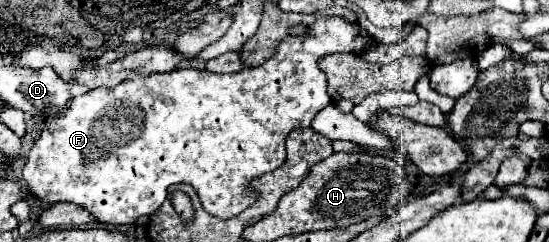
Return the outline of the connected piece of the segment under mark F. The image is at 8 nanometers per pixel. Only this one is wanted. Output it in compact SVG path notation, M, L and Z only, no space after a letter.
M331 16L331 18L319 18L311 30L309 30L309 36L305 38L299 38L299 36L287 36L281 40L281 44L277 46L275 54L271 58L267 58L261 66L257 68L243 68L241 72L235 72L235 74L211 74L211 72L205 72L205 70L171 70L171 72L165 72L165 74L151 74L151 76L131 76L129 80L121 82L119 86L115 88L95 88L95 90L89 90L81 96L75 96L71 100L71 106L69 110L61 116L61 118L55 118L51 120L41 136L35 140L31 152L29 152L29 158L27 158L27 164L23 166L23 178L29 186L29 192L43 200L43 202L49 202L49 204L57 204L57 202L73 202L81 208L87 208L87 212L91 212L91 216L95 216L97 222L101 224L135 224L135 220L139 216L149 216L153 214L167 198L167 190L169 186L173 184L179 184L179 182L189 182L197 192L199 192L199 198L201 198L201 204L203 208L217 216L217 218L233 218L237 216L239 212L243 212L247 206L251 206L255 202L255 192L251 192L247 188L249 180L265 174L265 172L271 172L275 168L279 168L285 160L285 138L287 134L293 130L293 128L301 128L301 126L311 126L311 120L315 118L315 114L319 110L323 110L327 104L331 104L331 98L327 94L327 84L325 84L325 76L323 72L317 68L317 62L319 58L327 56L327 54L335 54L335 52L367 52L375 48L371 36L359 26L359 24L349 24L347 20L343 18L337 18L337 16Z

